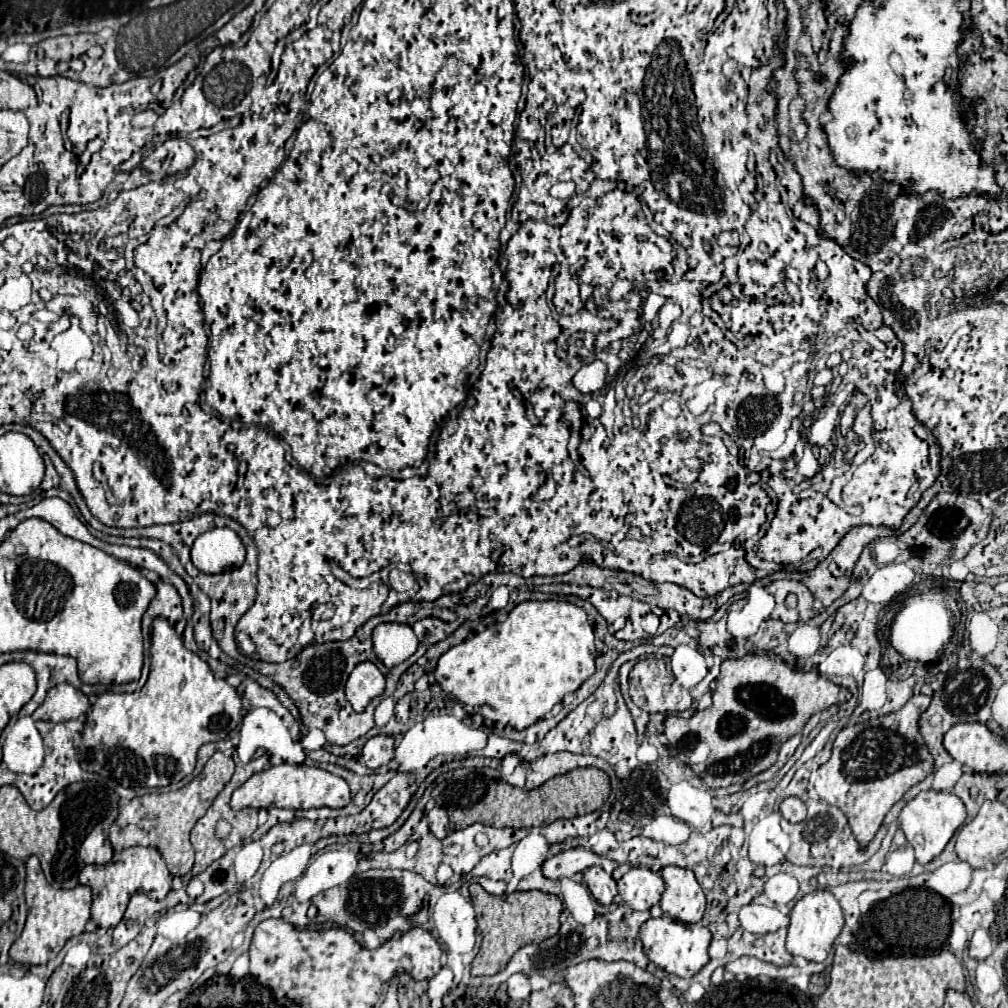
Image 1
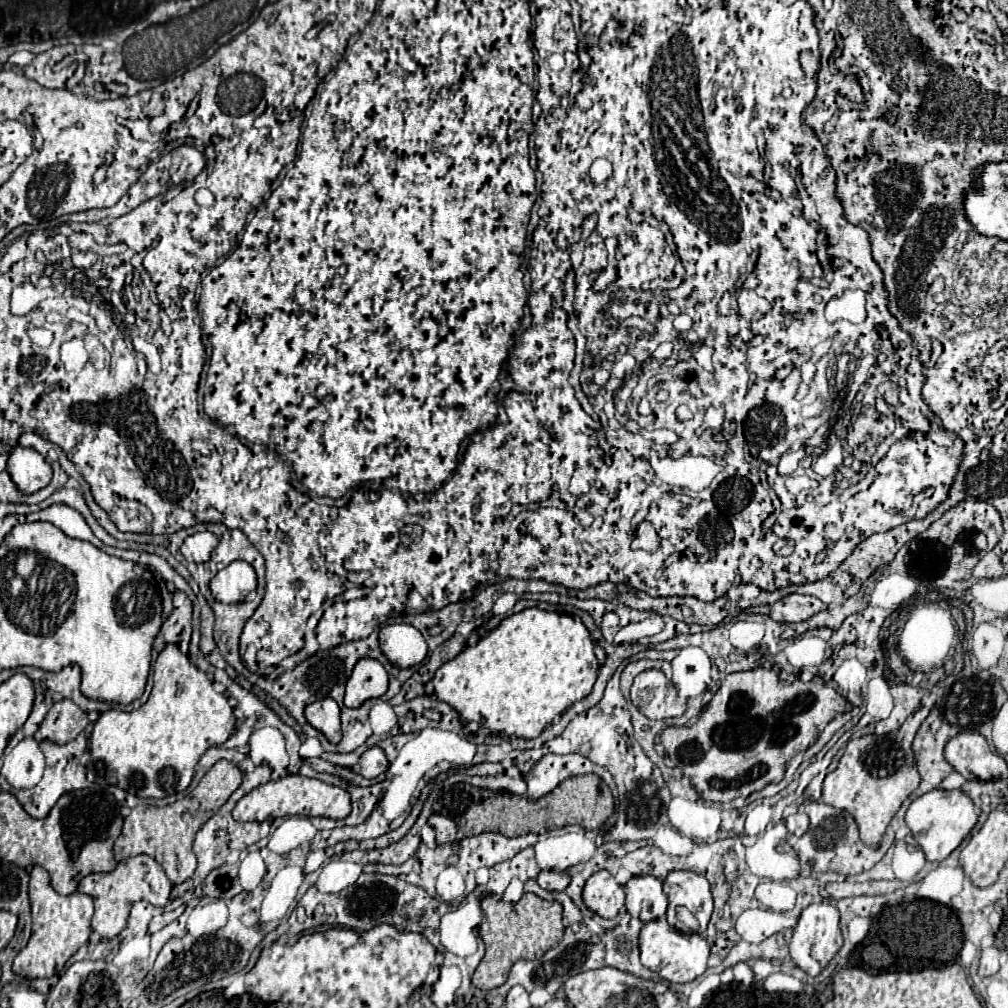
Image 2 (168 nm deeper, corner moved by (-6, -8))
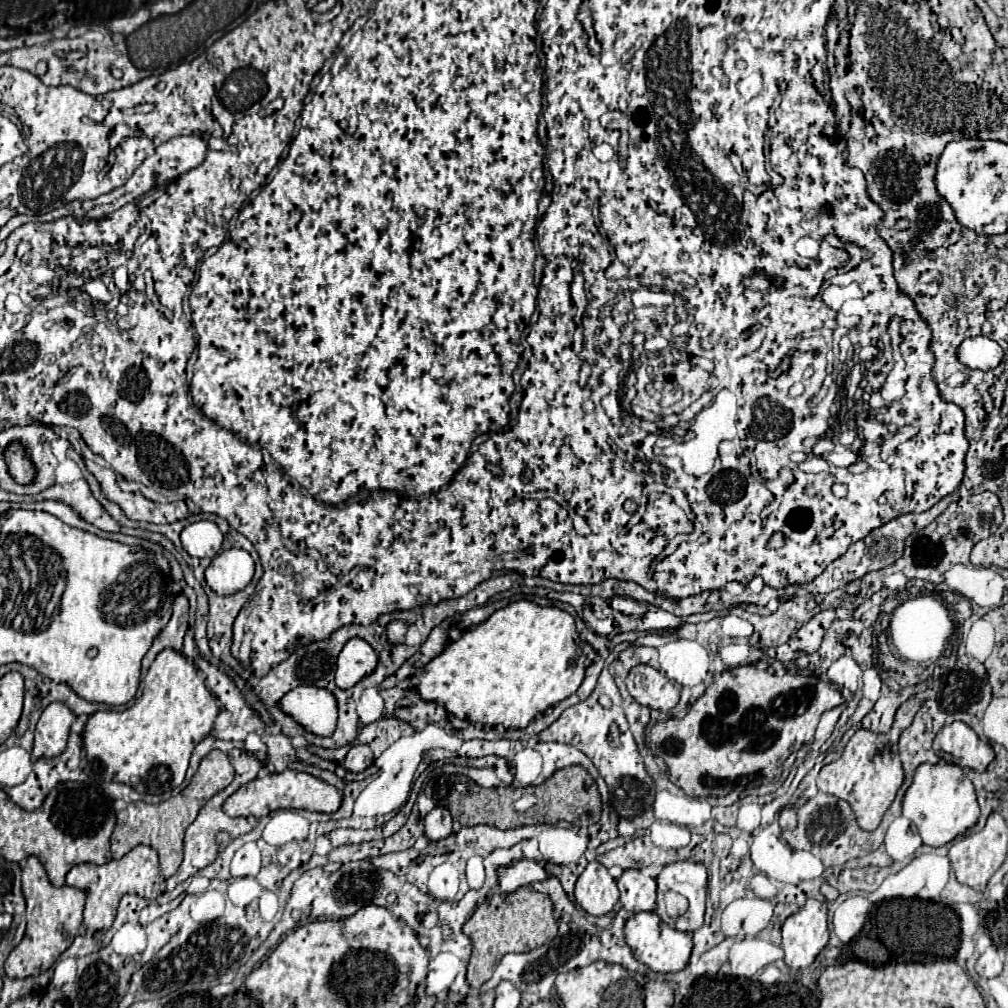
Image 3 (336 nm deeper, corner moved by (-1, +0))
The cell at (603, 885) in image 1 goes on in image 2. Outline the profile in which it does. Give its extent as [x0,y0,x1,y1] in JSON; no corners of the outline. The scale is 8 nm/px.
[582,870,624,918]

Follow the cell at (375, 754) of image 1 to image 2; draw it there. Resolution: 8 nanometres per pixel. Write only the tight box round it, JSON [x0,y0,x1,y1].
[356,746,390,778]

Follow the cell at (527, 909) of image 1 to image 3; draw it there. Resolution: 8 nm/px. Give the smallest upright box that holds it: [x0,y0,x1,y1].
[463,886,557,988]

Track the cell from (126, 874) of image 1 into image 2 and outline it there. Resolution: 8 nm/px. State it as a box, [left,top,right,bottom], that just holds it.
[77,854,172,940]

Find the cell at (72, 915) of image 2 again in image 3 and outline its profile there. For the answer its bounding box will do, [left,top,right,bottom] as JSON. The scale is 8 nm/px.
[5,856,85,978]

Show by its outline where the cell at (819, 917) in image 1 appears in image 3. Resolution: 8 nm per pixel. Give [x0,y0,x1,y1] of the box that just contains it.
[783,898,827,970]

